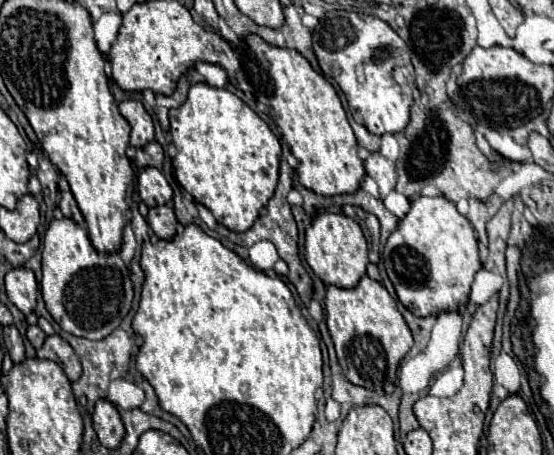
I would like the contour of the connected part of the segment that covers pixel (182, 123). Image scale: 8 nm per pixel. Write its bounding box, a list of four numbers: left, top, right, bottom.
[168,82,280,232]

